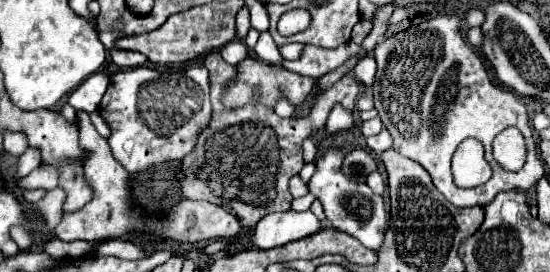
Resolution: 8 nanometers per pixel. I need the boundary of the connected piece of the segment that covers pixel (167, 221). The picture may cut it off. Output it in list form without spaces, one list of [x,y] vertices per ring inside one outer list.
[[[77,112],[77,118],[79,118],[81,146],[89,150],[89,158],[85,162],[85,178],[93,186],[95,196],[81,210],[73,214],[63,214],[63,220],[55,230],[57,238],[71,242],[71,240],[99,240],[99,238],[115,238],[115,236],[121,238],[125,234],[143,234],[153,238],[179,238],[179,242],[199,244],[215,238],[237,236],[237,232],[241,230],[239,220],[227,210],[223,210],[221,206],[215,206],[211,202],[177,198],[173,206],[167,206],[163,210],[153,210],[153,212],[133,204],[133,194],[131,194],[133,176],[127,170],[123,170],[123,166],[119,166],[119,162],[113,158],[111,148],[107,146],[107,140],[97,134],[95,126],[89,120],[89,114]]]

